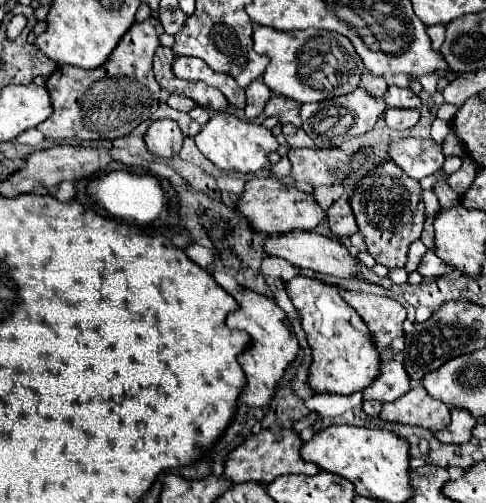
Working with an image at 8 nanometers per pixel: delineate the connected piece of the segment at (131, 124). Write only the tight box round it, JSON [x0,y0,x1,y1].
[37,18,163,140]

